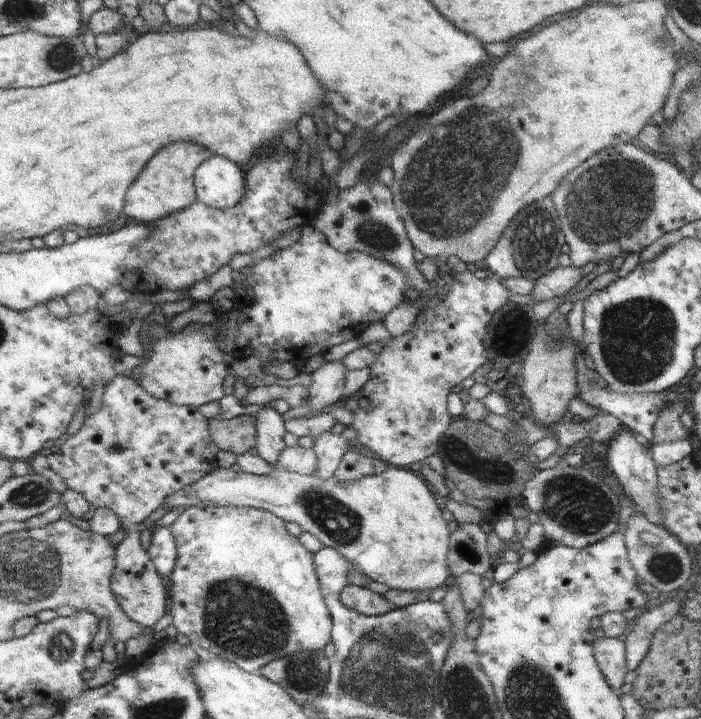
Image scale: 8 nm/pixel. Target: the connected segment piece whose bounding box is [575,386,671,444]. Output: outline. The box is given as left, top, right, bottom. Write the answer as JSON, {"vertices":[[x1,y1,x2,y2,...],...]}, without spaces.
{"vertices":[[581,386,575,397,600,408,600,411,613,414,624,428,649,444,653,440,653,423,658,418,659,410,671,399,671,396,662,393,614,392,608,386,588,390]]}

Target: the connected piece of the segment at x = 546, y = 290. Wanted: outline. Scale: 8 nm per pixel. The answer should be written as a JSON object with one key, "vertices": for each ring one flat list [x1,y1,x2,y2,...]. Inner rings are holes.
{"vertices":[[556,267,535,280,531,292,533,304,567,294,573,286,578,284,581,278,581,269]]}

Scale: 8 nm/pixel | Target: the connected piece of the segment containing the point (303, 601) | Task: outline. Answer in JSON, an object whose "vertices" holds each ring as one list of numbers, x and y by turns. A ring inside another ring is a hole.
{"vertices":[[197,505,185,508,169,527,175,540,177,557,174,568,167,581,169,600,168,613,172,615,173,625,177,632,184,634,196,650,201,653,219,656,221,659,237,664,242,670,259,674,259,670,269,662,293,655,298,651,322,653,329,642,332,642,331,630,333,622,330,611,321,593,319,580,314,566,314,555,309,552,298,537,291,535,286,529,286,522,273,512,256,507,227,507,214,505]]}

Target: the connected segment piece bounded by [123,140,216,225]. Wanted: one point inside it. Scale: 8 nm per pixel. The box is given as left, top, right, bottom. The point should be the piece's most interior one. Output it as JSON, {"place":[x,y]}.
{"place":[165,184]}

